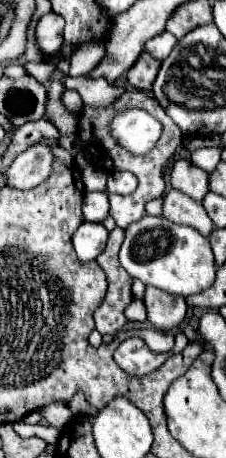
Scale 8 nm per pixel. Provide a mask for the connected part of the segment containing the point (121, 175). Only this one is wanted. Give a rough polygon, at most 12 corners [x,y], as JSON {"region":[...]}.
{"region":[[111,172],[107,192],[131,194],[137,178],[131,172]]}

